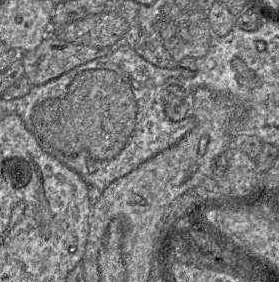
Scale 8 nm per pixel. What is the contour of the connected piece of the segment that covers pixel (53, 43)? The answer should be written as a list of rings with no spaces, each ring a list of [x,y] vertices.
[[[47,35],[34,50],[20,53],[24,75],[33,86],[43,85],[77,66],[111,52],[108,47],[89,47]]]

